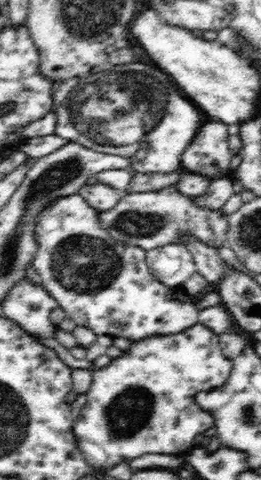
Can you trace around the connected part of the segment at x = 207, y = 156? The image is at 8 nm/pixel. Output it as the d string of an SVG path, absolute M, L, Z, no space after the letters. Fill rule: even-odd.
M207 121L183 151L181 165L184 171L201 174L211 180L223 179L232 175L231 159L233 152L229 149L227 124Z

